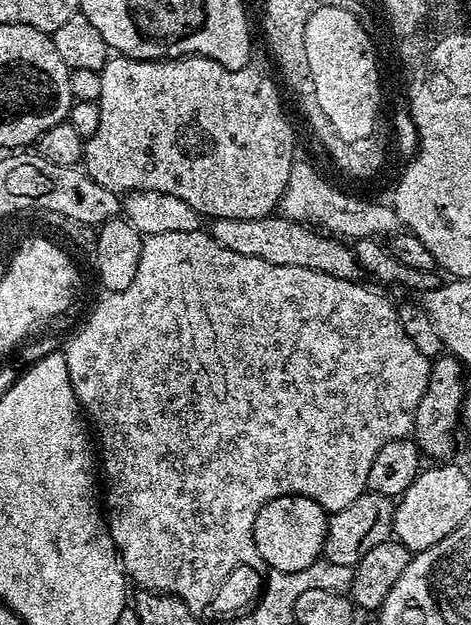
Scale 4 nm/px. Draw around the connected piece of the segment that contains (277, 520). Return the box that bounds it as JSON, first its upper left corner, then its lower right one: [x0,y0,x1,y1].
[254,495,329,572]

